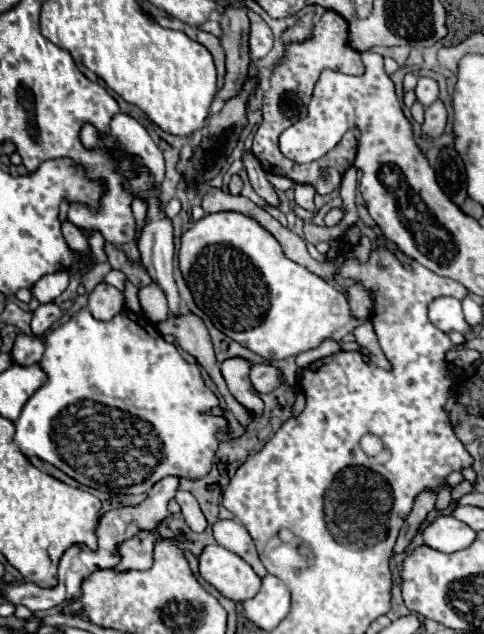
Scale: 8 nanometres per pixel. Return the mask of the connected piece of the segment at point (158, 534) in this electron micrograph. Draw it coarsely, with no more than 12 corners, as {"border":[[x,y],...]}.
{"border":[[157,524],[117,546],[117,572],[149,570],[157,540],[181,544],[185,532]]}

